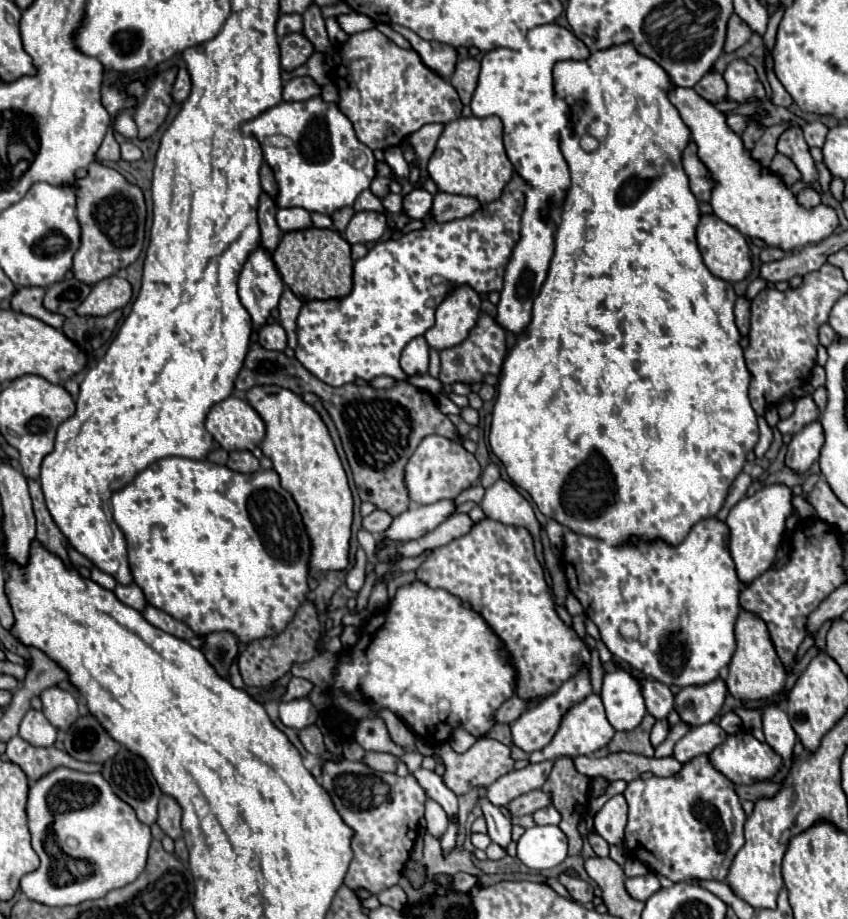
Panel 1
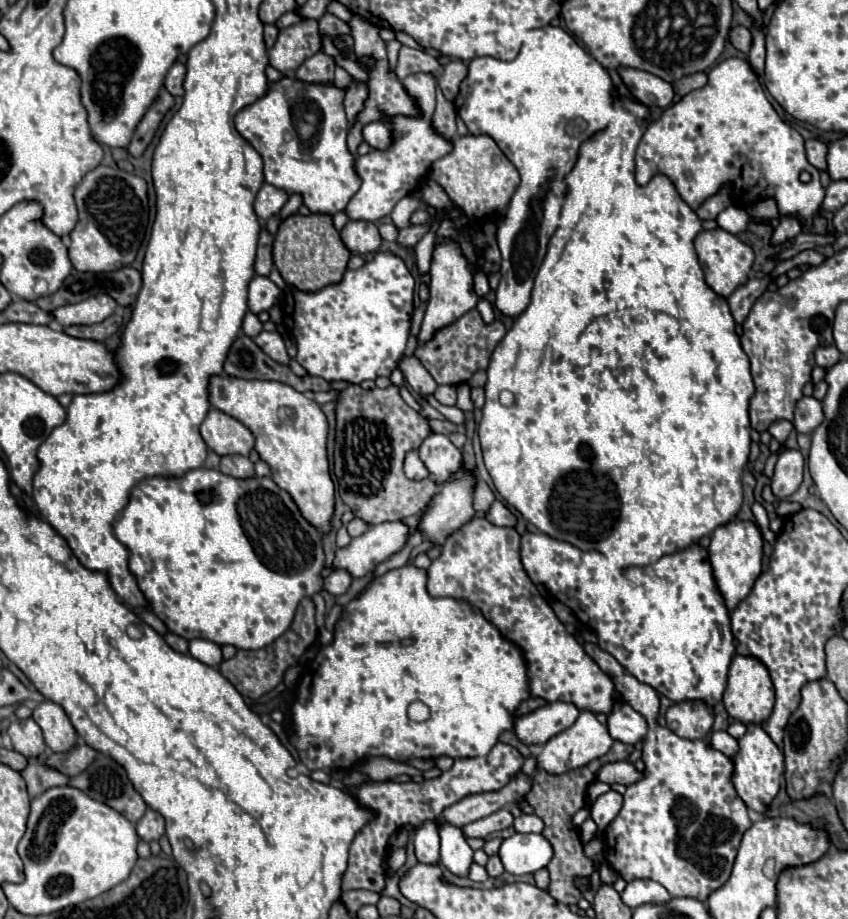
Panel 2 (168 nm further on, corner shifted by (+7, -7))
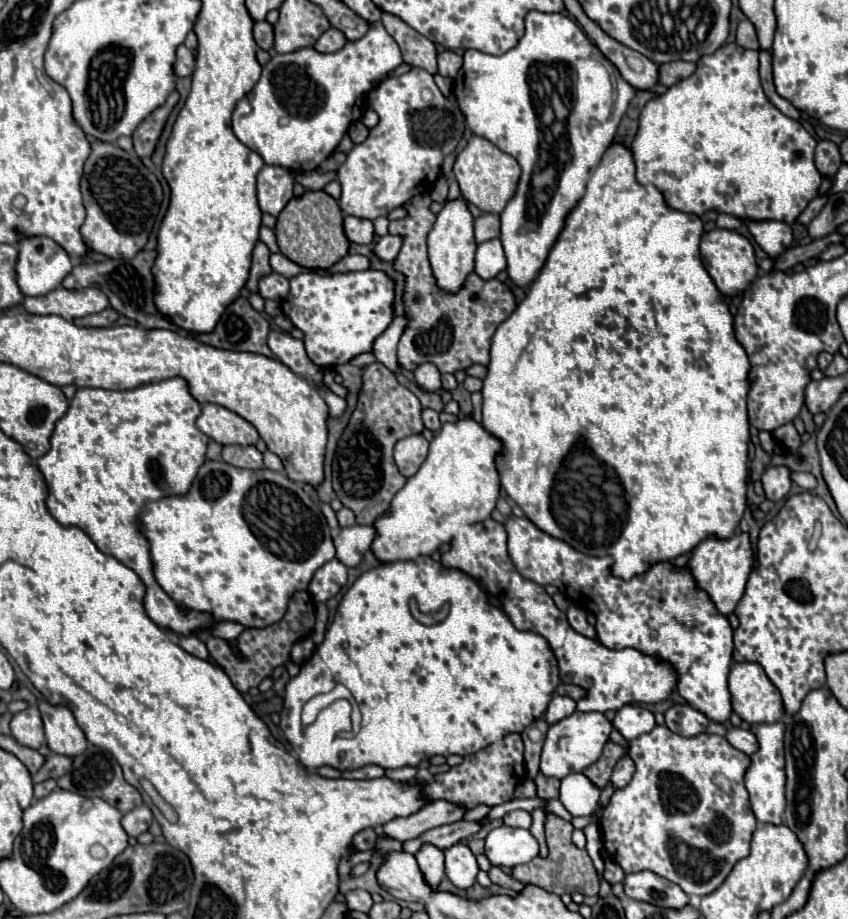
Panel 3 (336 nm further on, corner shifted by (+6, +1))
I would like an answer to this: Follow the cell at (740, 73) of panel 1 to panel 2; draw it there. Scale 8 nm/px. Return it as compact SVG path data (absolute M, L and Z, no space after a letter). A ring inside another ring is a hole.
M728 58L718 62L708 72L708 84L704 88L688 92L684 98L664 108L658 120L648 124L636 150L636 182L644 186L656 174L668 176L676 186L680 198L692 210L714 196L720 188L728 186L734 206L748 208L758 200L774 198L780 218L794 216L800 220L802 228L810 228L812 218L820 210L820 204L824 200L820 172L806 160L804 138L776 114L774 106L764 94L762 84L758 82L758 76L744 58ZM802 170L812 176L810 182L800 182Z

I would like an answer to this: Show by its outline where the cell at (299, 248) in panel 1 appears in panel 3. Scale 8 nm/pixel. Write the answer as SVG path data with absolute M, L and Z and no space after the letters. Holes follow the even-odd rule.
M323 190L305 192L301 198L293 198L277 218L275 236L281 254L309 270L327 270L335 262L339 262L349 250L349 240L343 232L341 208Z

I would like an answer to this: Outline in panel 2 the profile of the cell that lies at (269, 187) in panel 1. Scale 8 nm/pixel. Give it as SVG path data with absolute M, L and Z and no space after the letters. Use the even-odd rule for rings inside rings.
M264 184L256 194L254 210L256 210L260 220L268 220L272 216L278 216L278 212L286 204L286 200L288 200L286 190L280 190L280 188L272 186L272 184Z

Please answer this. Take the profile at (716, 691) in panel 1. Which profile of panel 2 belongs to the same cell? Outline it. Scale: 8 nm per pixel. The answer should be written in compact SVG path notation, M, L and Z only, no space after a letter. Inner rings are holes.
M686 700L668 708L666 722L668 728L682 738L706 738L712 728L714 714L704 702Z

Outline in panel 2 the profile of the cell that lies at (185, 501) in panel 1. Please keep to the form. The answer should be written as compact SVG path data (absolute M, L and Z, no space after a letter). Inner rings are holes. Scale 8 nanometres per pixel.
M196 468L190 470L188 474L184 474L182 478L148 478L142 480L130 496L128 506L122 510L122 516L116 520L114 524L114 532L116 538L130 550L130 572L138 578L138 584L144 592L144 596L148 598L152 612L168 626L170 632L186 638L186 640L194 640L194 638L208 638L212 642L216 642L218 646L224 644L232 644L236 648L244 648L244 650L256 650L256 648L264 648L268 644L272 644L280 634L284 634L294 618L296 606L302 598L306 596L314 596L316 592L322 590L322 568L324 568L324 548L322 548L322 534L318 532L316 526L312 526L298 510L296 502L292 500L292 496L282 490L272 478L250 478L246 480L246 484L226 476L218 470L210 470L210 468Z

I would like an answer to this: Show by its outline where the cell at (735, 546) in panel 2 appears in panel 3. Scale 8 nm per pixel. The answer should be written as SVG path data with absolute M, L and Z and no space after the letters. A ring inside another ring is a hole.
M739 532L731 538L717 538L717 536L709 536L705 538L695 550L691 560L687 562L691 574L695 576L697 586L701 586L709 598L715 602L717 610L725 616L729 616L737 602L743 598L745 594L745 586L749 580L749 574L753 570L753 548L751 548L751 540L747 532Z

